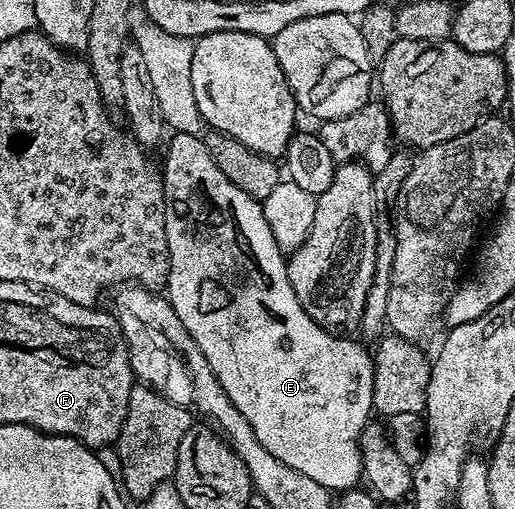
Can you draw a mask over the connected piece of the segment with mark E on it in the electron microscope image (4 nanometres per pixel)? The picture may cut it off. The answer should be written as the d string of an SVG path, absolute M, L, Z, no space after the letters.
M175 134L172 142L166 143L167 160L161 164L163 176L163 195L167 201L167 219L165 220L165 236L169 248L169 264L171 271L167 277L165 297L177 312L181 324L185 324L187 335L201 348L205 360L209 360L209 368L217 376L221 388L229 396L229 400L241 412L249 424L249 428L255 433L255 438L273 456L277 456L279 462L284 462L289 468L309 476L309 480L317 480L332 492L342 492L356 489L360 485L363 473L363 461L359 455L359 437L373 414L375 397L373 396L373 382L375 380L375 363L370 349L362 346L362 341L354 342L351 336L336 336L330 334L325 328L321 328L305 312L301 300L297 300L295 291L296 283L289 273L289 262L284 251L279 249L277 240L273 240L273 232L269 232L269 224L263 215L263 203L258 198L249 196L233 184L217 168L213 156L209 152L206 141L198 134Z

